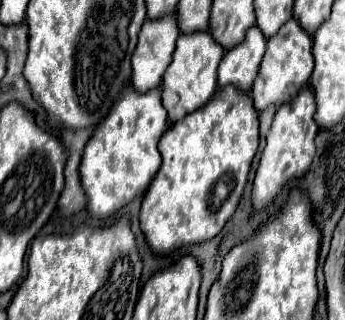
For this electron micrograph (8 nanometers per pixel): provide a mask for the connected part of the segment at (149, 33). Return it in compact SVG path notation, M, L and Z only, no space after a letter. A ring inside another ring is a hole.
M176 19L144 23L140 31L140 43L132 55L132 87L136 91L144 93L160 85L178 35L180 31L176 31Z

